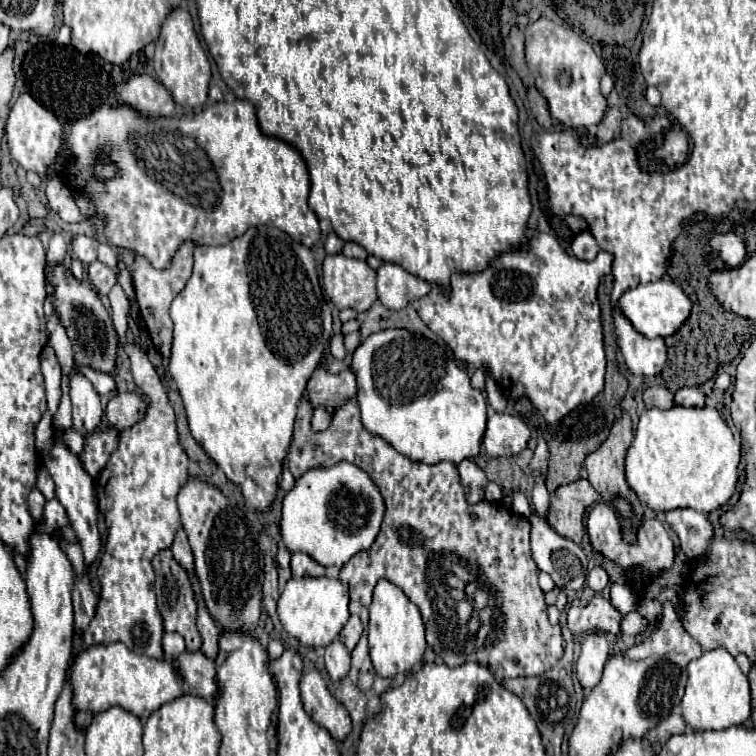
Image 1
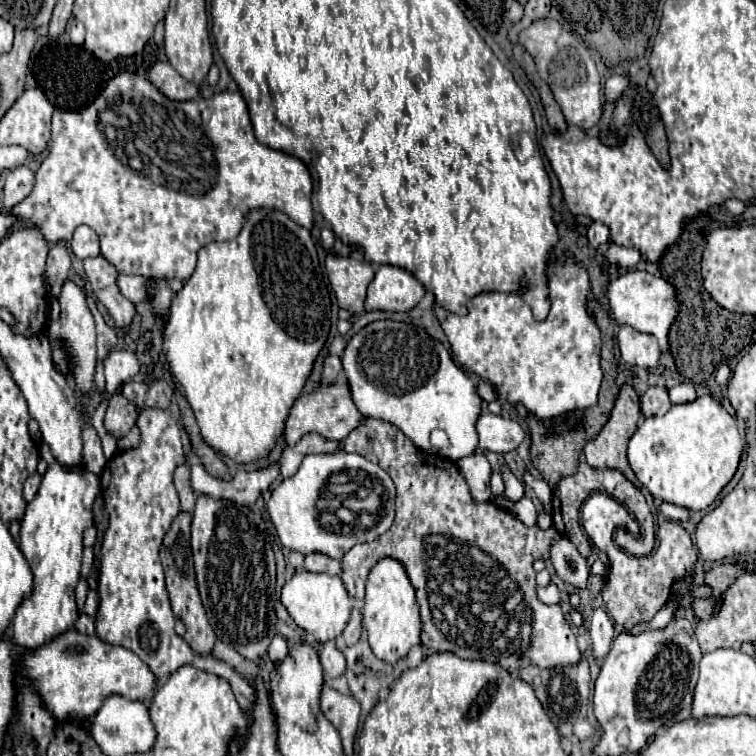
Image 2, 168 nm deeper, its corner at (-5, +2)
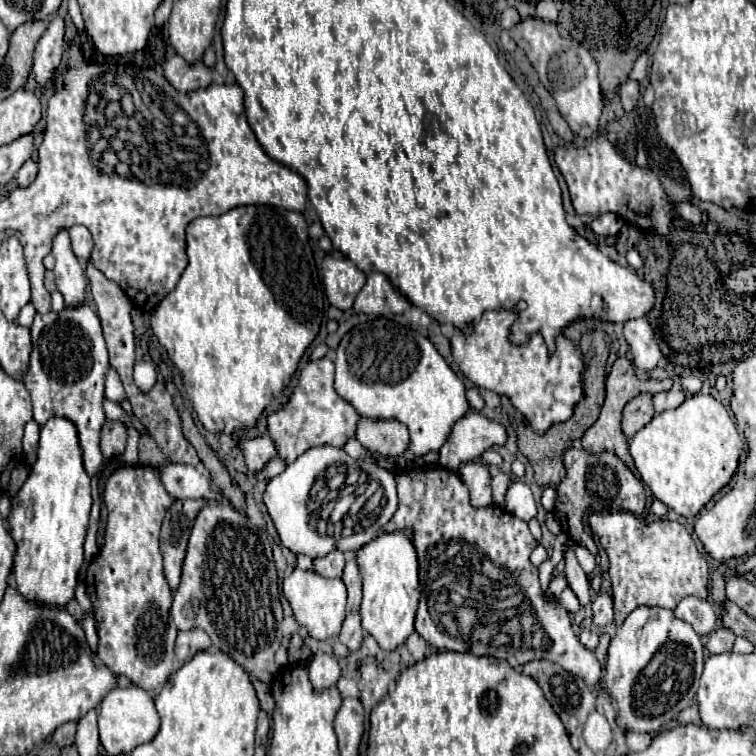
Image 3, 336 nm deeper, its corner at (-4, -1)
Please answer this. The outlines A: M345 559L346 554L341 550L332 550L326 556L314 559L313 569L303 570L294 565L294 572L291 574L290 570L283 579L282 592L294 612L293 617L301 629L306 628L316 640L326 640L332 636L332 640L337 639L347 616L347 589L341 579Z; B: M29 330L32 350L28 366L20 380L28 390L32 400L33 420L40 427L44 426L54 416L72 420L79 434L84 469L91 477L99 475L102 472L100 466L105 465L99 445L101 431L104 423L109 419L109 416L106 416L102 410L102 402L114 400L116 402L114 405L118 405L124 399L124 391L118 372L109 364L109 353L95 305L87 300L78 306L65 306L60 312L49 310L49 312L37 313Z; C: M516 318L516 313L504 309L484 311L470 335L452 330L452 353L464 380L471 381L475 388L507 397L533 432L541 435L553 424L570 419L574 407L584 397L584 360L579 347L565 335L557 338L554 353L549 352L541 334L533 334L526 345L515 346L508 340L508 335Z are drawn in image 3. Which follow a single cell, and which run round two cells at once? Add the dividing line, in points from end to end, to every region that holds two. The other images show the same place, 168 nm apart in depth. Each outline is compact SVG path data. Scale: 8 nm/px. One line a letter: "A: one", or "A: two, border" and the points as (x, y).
A: two, border (312, 570), (325, 577), (340, 577)
B: two, border (110, 366), (104, 377), (104, 398), (106, 400)
C: one

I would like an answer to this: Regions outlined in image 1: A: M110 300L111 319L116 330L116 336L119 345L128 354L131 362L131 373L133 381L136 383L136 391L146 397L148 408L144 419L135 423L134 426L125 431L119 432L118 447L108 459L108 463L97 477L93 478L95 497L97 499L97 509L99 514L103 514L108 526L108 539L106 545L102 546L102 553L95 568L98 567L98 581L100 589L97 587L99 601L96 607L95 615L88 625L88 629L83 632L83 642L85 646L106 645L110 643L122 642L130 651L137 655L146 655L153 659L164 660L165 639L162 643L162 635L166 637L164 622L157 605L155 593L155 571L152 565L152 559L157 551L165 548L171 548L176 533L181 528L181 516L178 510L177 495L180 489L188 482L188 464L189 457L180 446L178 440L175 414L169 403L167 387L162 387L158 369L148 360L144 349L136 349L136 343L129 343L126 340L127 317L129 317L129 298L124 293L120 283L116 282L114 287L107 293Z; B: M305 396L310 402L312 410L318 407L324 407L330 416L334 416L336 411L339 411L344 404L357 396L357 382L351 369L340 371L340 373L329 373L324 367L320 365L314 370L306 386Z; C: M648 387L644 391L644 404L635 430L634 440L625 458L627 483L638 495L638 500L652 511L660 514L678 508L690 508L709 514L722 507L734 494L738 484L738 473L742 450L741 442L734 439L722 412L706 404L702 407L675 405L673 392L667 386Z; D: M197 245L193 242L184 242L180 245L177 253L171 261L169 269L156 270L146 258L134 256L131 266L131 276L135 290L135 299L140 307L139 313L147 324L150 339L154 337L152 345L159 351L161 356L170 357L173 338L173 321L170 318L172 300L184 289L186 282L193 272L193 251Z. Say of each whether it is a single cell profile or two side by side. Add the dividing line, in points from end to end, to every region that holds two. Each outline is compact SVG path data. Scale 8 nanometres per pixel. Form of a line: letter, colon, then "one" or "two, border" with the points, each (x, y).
A: one
B: one
C: two, border (674, 403), (666, 409), (655, 406), (644, 408)
D: one

